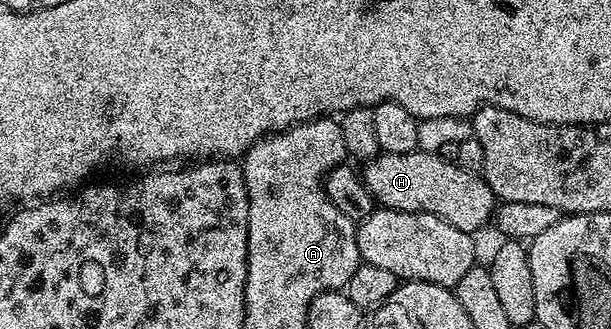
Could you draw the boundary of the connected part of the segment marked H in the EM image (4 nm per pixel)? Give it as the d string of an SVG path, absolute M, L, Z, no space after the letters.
M380 152L362 166L361 172L376 206L437 215L437 219L445 219L445 223L453 223L453 227L461 227L461 231L472 235L478 234L478 229L494 218L497 198L484 177L465 171L454 161L441 159L438 153Z

